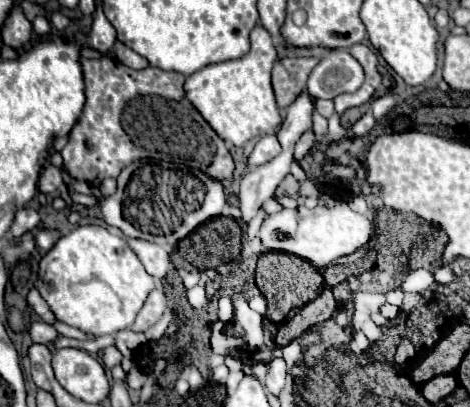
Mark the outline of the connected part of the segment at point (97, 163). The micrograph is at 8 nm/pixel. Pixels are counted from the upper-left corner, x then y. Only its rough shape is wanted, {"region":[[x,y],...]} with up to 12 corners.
{"region":[[81,60],[85,106],[61,150],[99,188],[135,160],[233,180],[185,76]]}

